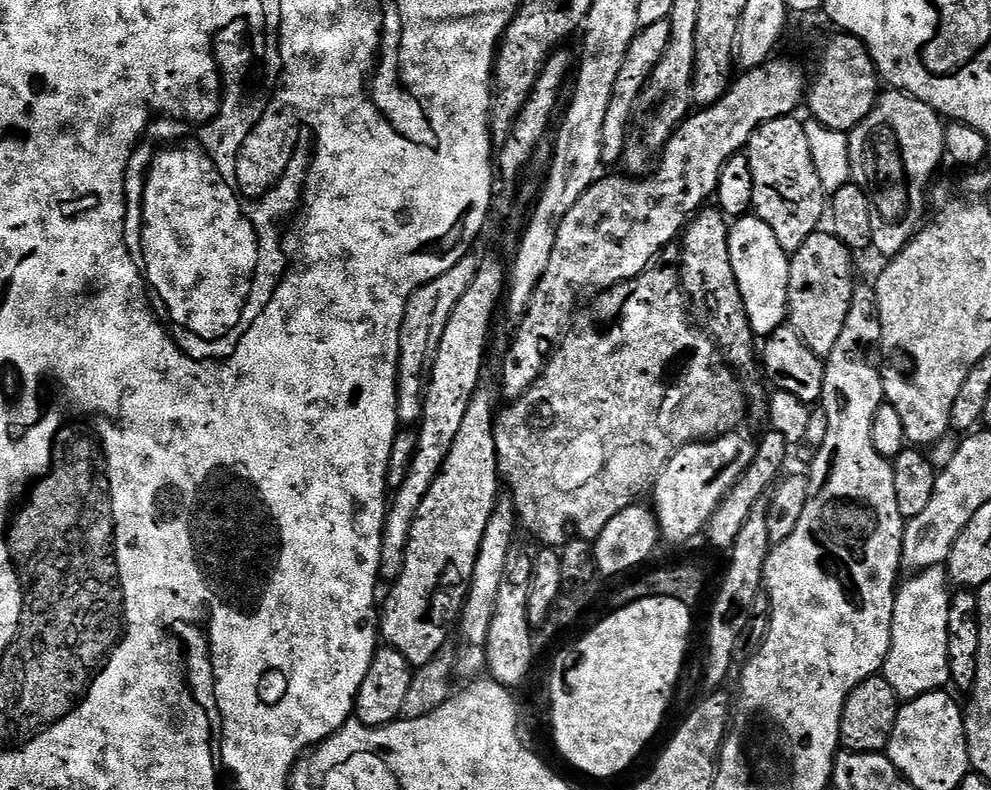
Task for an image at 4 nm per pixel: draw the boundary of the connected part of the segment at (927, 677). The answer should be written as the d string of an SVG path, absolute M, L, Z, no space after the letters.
M943 567L927 569L915 576L918 577L914 580L905 579L896 593L892 649L886 665L888 685L904 702L947 689L951 677L948 665L948 627L953 598L953 593L948 592L950 577Z

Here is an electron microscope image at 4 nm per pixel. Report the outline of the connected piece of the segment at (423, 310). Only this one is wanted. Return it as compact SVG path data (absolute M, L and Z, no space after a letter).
M470 254L458 262L454 270L423 284L408 303L408 311L404 314L404 333L400 336L400 415L405 421L421 419L422 397L426 391L426 365L430 358L435 357L450 318L462 302L466 290L470 290L470 282L474 282L478 274L480 262L479 255Z

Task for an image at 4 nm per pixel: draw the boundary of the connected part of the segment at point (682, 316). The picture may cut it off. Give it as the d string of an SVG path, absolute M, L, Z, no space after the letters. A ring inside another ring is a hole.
M648 278L629 280L626 284L617 284L615 288L607 289L603 297L604 305L596 312L596 320L600 324L588 324L580 333L577 331L569 335L549 361L544 375L536 384L524 394L523 398L508 406L512 408L499 413L494 427L496 453L500 459L500 475L506 481L507 487L508 484L512 487L512 500L516 503L514 512L522 528L525 528L530 535L537 536L544 546L556 546L552 544L564 546L568 544L570 538L595 541L604 535L604 528L619 512L633 507L639 501L636 500L639 496L644 496L647 492L649 495L655 489L657 480L676 452L697 442L707 442L735 433L739 429L736 427L743 422L744 415L748 412L748 396L740 385L743 383L725 364L724 355L718 351L711 336L690 319L685 297L679 291L676 292L672 292L670 281L664 280L661 284L652 285ZM608 319L612 319L612 324L604 324Z

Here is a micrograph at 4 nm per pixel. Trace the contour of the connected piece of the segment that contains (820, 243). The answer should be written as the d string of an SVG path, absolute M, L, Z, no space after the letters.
M817 230L802 242L798 251L791 253L790 256L790 286L788 287L788 319L787 323L798 334L814 354L821 358L827 358L838 346L838 338L842 338L842 330L846 326L846 318L852 309L852 299L856 293L858 277L852 269L852 259L854 253L847 248L839 238L828 230Z

